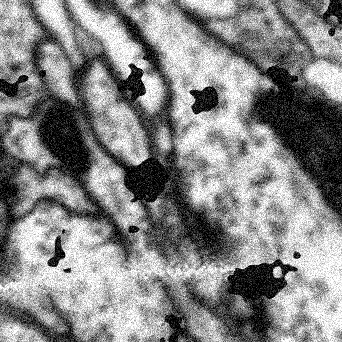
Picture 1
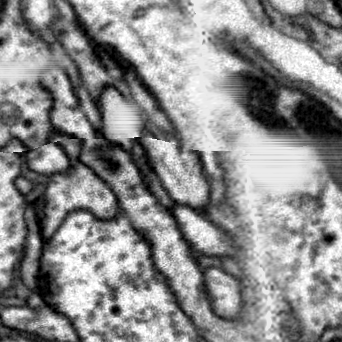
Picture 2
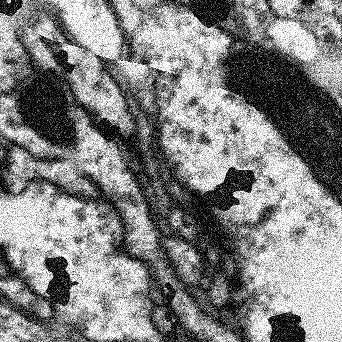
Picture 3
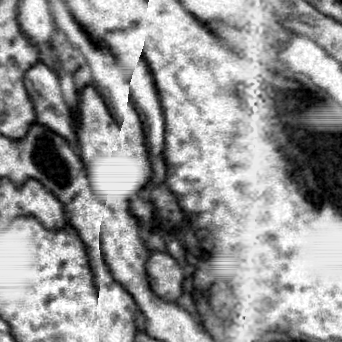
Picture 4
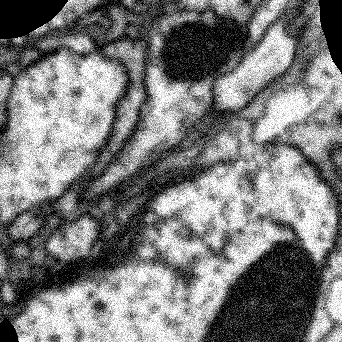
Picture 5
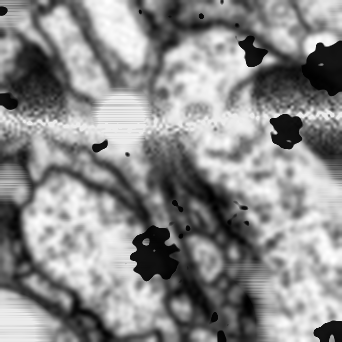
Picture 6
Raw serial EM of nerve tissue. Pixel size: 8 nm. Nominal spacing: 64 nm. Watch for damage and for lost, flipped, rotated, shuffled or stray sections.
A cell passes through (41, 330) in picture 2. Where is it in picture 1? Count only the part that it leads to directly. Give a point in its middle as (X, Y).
(39, 307)

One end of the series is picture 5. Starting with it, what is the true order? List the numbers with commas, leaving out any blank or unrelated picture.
5, 6, 3, 1, 4, 2

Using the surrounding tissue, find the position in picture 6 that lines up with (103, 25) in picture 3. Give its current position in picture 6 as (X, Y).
(130, 36)

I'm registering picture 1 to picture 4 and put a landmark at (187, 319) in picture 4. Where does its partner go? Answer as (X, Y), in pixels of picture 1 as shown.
(225, 325)

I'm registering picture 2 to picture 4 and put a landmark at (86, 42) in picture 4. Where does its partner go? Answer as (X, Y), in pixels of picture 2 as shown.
(92, 33)

